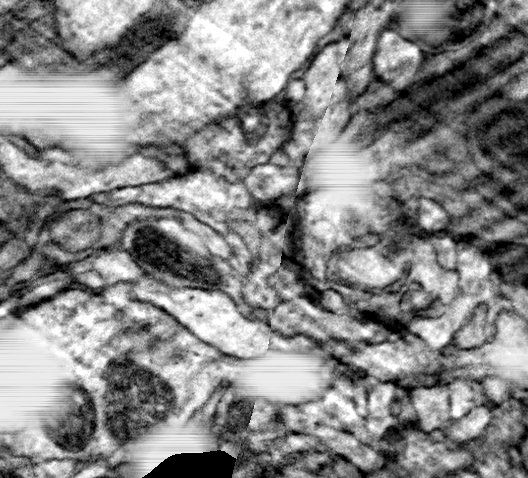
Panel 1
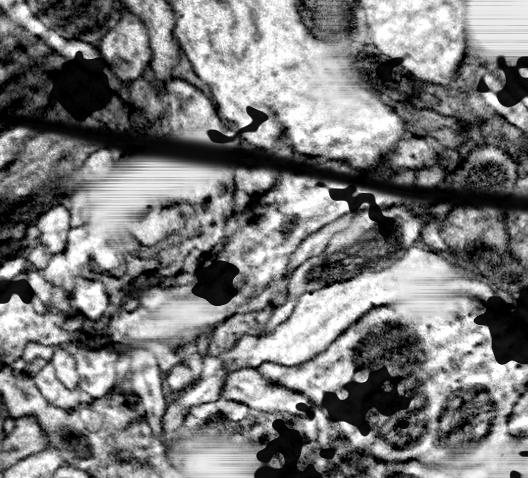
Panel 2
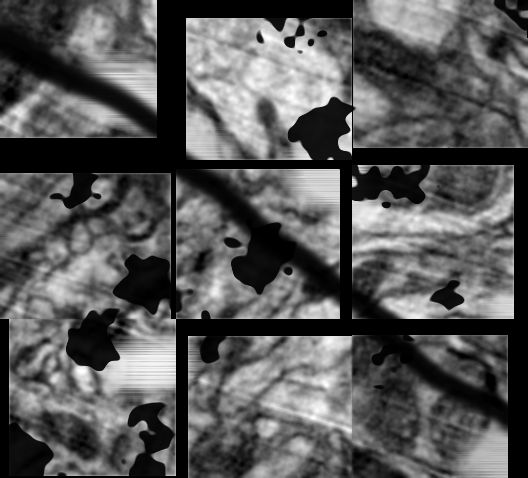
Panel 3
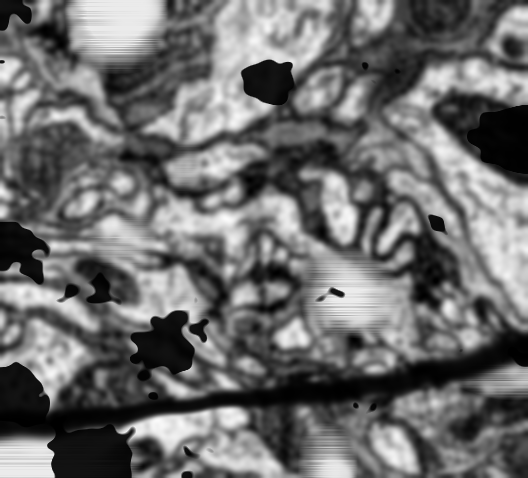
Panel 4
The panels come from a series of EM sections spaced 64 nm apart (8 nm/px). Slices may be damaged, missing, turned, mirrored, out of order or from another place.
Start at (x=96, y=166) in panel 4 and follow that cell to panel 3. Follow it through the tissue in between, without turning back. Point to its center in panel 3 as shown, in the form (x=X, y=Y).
(x=468, y=173)

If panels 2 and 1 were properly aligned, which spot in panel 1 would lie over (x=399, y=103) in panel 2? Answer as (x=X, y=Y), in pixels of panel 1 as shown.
(x=129, y=61)

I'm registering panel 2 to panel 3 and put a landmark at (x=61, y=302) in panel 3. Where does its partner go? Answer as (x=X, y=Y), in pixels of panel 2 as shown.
(x=59, y=285)

